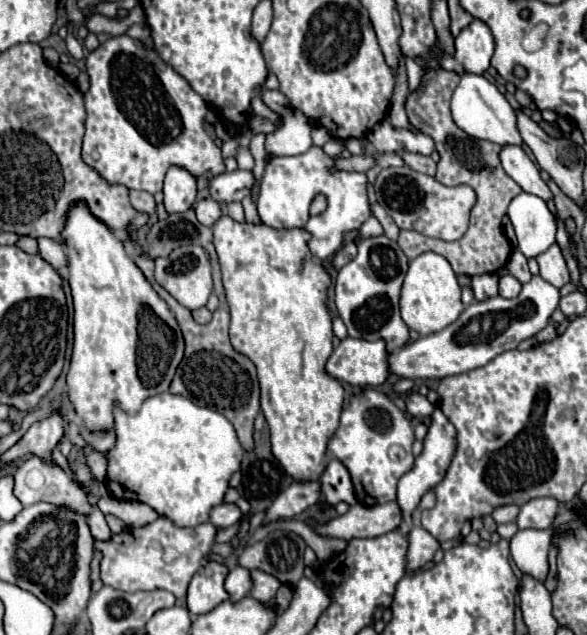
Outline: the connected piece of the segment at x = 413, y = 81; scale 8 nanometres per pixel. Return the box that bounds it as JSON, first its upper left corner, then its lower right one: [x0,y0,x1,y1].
[406,58,424,89]

